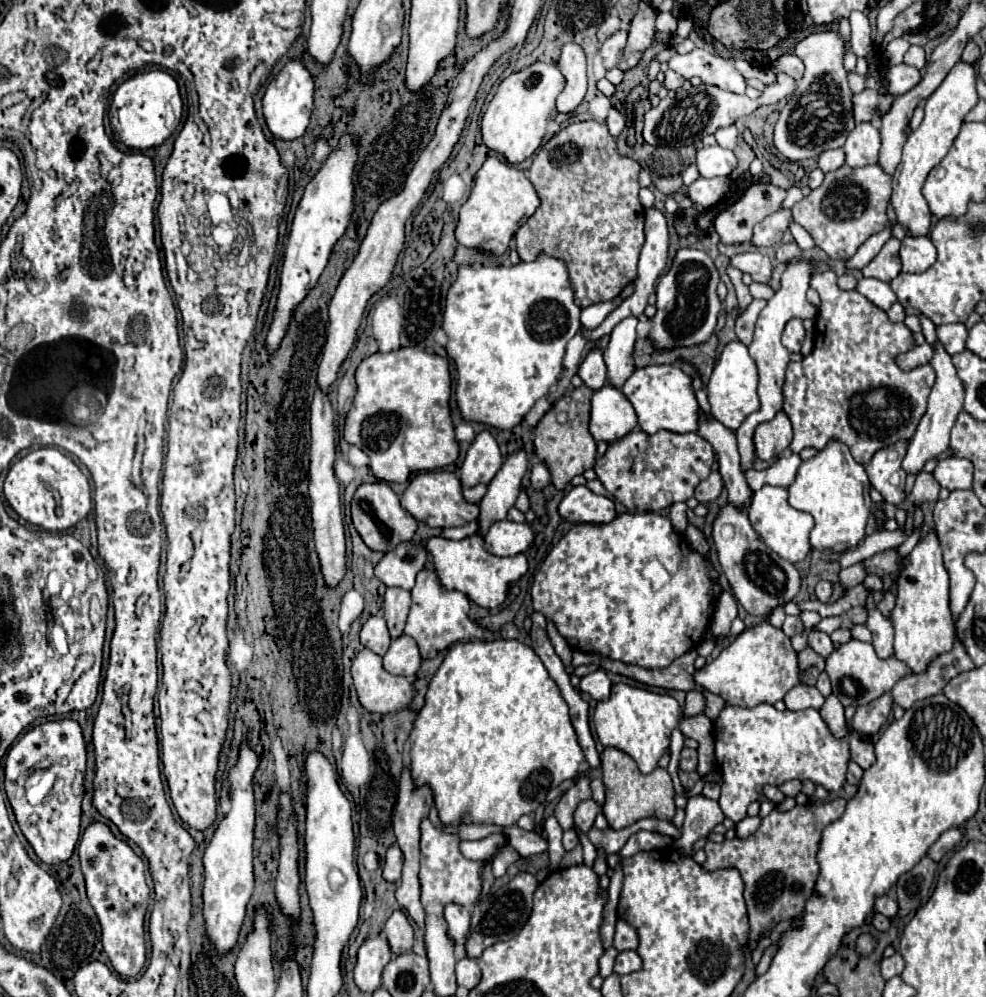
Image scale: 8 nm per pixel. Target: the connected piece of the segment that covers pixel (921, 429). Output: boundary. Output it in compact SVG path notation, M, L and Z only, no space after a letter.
M935 341L933 351L935 353L933 353L933 359L929 361L929 365L935 369L935 375L937 377L935 377L935 385L933 385L931 395L929 395L927 413L919 421L917 431L911 437L907 455L903 459L903 469L907 473L919 473L929 459L933 459L933 457L937 457L937 455L941 455L943 451L949 449L949 433L951 433L951 427L955 425L955 419L957 419L959 411L963 409L963 383L959 381L959 377L955 373L955 365L951 361L951 355L945 351L945 347L939 341Z

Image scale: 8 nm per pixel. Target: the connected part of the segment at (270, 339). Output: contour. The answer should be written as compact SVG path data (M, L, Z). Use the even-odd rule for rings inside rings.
M343 137L341 145L327 157L327 161L321 165L319 173L313 177L313 181L305 187L305 193L297 205L291 233L287 239L285 255L283 255L283 267L281 267L281 287L277 295L277 305L273 313L273 323L269 327L265 349L267 353L275 353L289 329L289 323L293 319L293 311L297 305L307 297L307 293L315 287L319 275L323 273L331 249L337 243L337 239L345 233L349 225L349 217L353 211L353 169L357 161L357 147L351 137Z

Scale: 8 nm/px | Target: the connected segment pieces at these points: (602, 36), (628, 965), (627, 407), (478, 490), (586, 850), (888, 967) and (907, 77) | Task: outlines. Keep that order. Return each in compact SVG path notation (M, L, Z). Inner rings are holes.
M611 15L611 17L607 17L607 19L603 21L603 25L599 27L599 31L597 31L597 37L599 37L599 41L605 41L609 35L613 35L615 31L619 31L619 27L621 27L621 19L619 19L617 15Z
M621 951L615 959L613 971L617 975L627 975L627 973L633 973L635 969L641 969L641 957L635 951Z
M611 385L595 391L591 397L591 435L607 445L623 439L637 427L635 411L623 393Z
M477 485L475 489L463 489L463 497L469 503L479 503L485 493L487 493L487 487L485 485Z
M577 833L579 835L579 841L581 841L581 845L583 845L583 863L587 865L587 867L593 867L593 863L595 863L595 859L597 859L597 849L595 849L595 845L589 841L589 837L587 835L583 835L583 833Z
M895 953L893 957L887 957L887 959L883 959L883 961L881 961L881 975L883 975L883 979L885 979L885 981L889 981L891 977L901 975L903 967L905 967L903 957L901 957L899 953Z
M905 63L889 67L887 75L885 75L885 87L891 95L903 95L911 87L915 87L919 81L921 81L919 69L911 67L911 65L905 65Z

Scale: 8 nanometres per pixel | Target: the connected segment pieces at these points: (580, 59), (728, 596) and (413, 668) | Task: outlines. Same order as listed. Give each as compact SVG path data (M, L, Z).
M575 43L565 45L561 59L557 61L559 71L565 77L565 87L557 97L557 111L571 113L583 101L587 91L587 73L585 73L585 55L583 49Z
M721 591L721 595L717 597L717 603L715 603L715 613L713 613L713 621L711 621L713 635L727 637L731 621L735 617L737 617L737 601L735 601L733 593Z
M401 635L391 641L391 647L383 657L383 667L391 675L413 677L419 671L419 665L421 665L419 649L411 637Z

